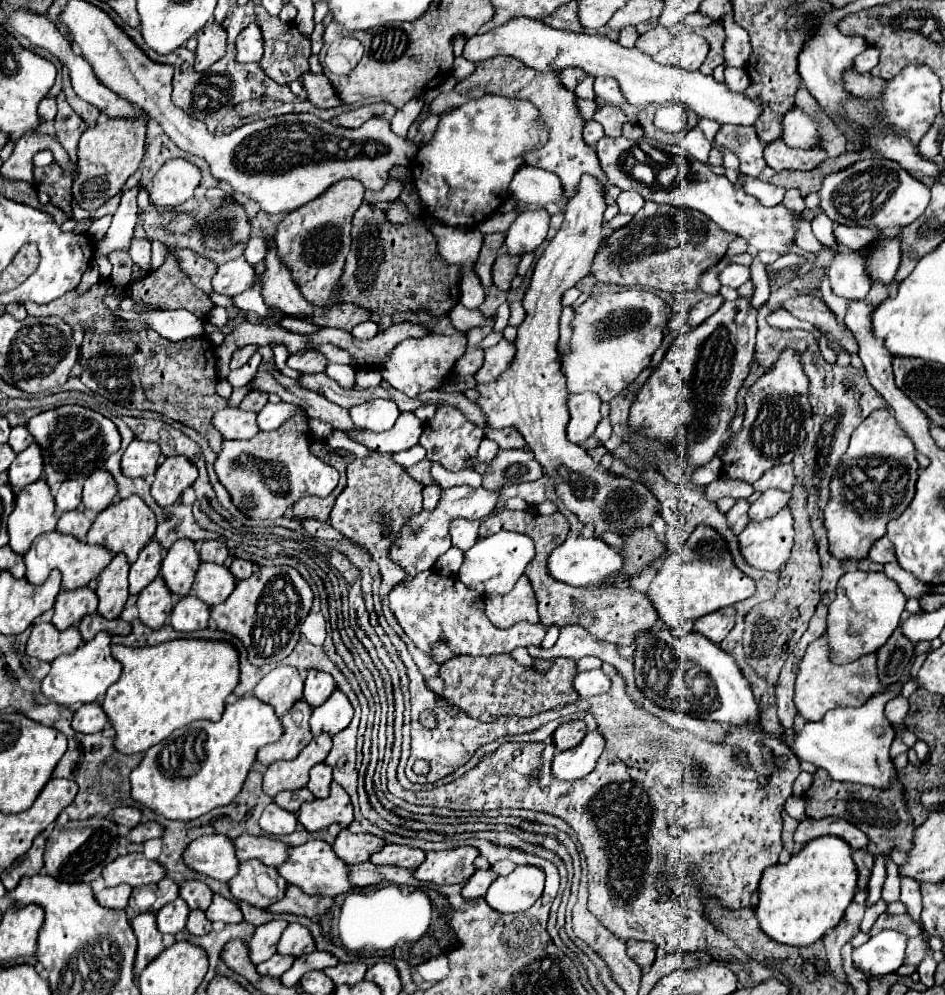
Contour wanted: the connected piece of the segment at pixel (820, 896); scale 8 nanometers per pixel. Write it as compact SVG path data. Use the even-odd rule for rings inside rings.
M831 835L813 839L785 865L769 867L759 885L757 919L767 937L791 947L807 947L835 927L857 889L857 871L851 859L851 847Z

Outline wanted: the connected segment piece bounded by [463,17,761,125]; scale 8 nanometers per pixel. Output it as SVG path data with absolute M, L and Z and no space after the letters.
M517 17L509 23L485 33L473 35L465 43L463 57L479 63L507 55L523 61L527 67L537 71L563 71L567 67L579 67L591 77L613 77L619 81L621 93L627 103L645 107L649 103L678 103L695 111L699 117L709 117L729 125L753 125L761 115L757 101L749 101L745 93L733 93L725 83L717 83L713 77L705 77L699 71L683 71L681 67L659 67L649 55L639 49L621 47L617 41L597 35L559 31L541 21Z

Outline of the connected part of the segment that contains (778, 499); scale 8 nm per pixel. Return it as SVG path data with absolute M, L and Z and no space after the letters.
M765 491L751 507L749 507L749 519L751 521L763 521L773 515L777 515L783 507L787 507L791 495L785 491Z

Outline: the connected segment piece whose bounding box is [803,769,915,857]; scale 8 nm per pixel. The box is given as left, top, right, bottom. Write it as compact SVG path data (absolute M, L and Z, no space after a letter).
M819 769L813 777L813 785L809 787L809 803L807 803L807 793L803 795L803 799L805 799L807 815L813 819L835 815L835 817L847 819L853 825L859 825L859 829L869 837L867 851L875 857L889 853L891 849L899 849L899 851L911 849L915 825L913 825L913 817L905 807L903 785L897 781L885 789L877 789L869 785L859 785L859 783L835 781L829 777L825 769Z

